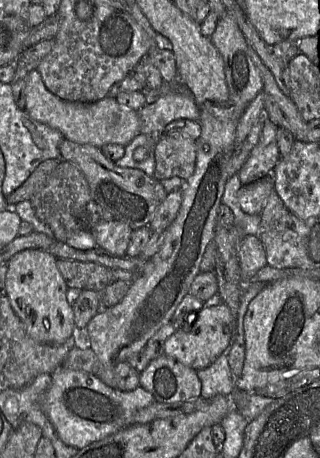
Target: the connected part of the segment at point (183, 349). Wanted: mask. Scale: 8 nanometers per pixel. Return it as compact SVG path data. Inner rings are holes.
M221 301L205 304L199 311L190 330L177 329L165 341L165 354L196 371L209 367L231 343L235 316Z

